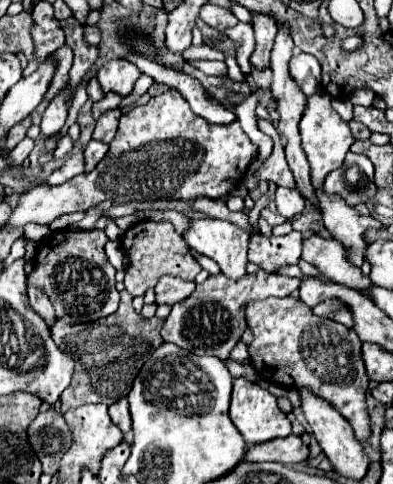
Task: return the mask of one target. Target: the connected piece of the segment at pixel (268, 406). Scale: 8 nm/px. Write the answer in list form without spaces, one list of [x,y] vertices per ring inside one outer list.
[[[244,376],[234,378],[234,388],[232,388],[232,402],[230,402],[230,420],[246,440],[246,444],[260,444],[272,438],[282,438],[292,434],[290,420],[286,414],[278,408],[276,396],[272,396],[268,390],[258,386],[256,382],[246,380]]]

